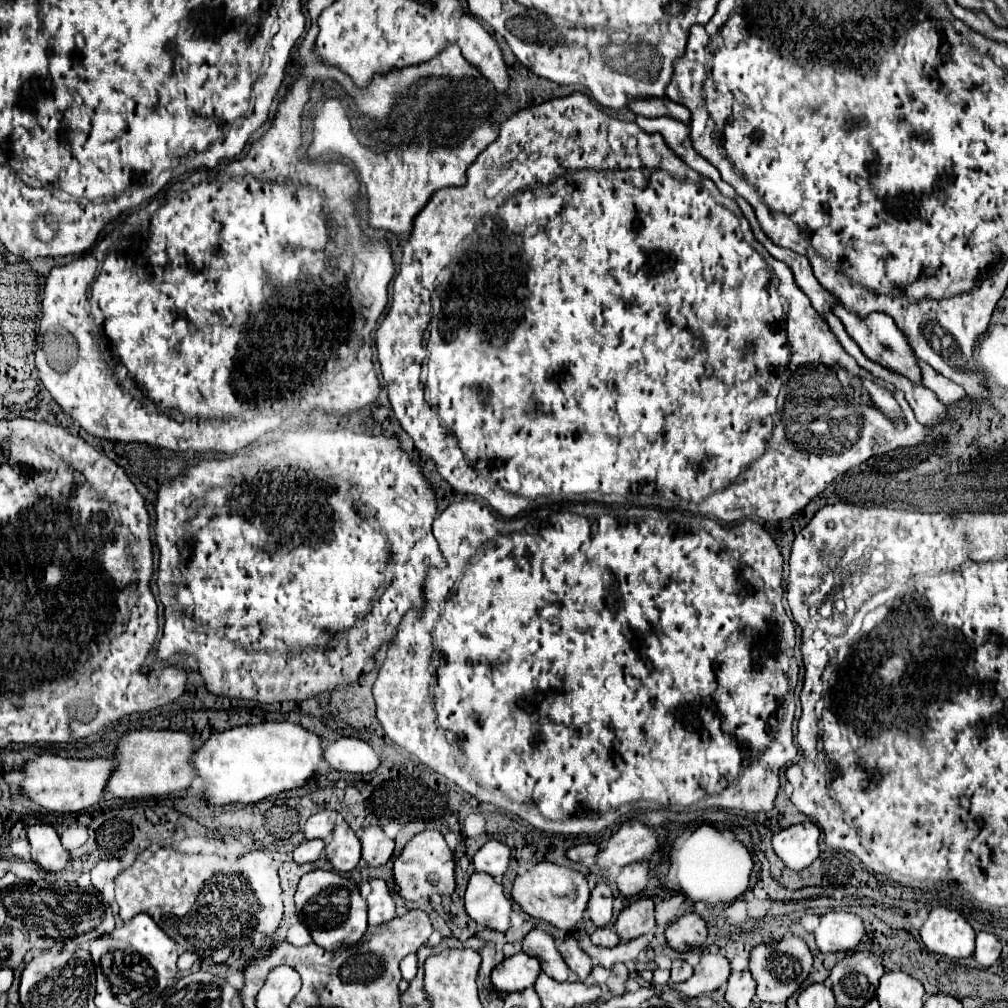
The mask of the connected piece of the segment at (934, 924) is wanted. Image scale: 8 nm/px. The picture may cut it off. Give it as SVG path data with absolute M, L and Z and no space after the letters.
M932 908L926 924L920 928L922 942L930 952L948 958L968 958L974 954L974 930L954 910Z

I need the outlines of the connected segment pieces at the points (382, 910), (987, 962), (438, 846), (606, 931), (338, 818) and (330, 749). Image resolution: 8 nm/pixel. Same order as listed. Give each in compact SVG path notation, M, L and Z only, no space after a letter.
M370 880L372 892L368 894L368 922L372 926L390 922L396 916L396 906L390 888L384 880Z
M978 932L976 936L976 954L974 960L982 966L992 966L1002 952L1002 944L994 934L988 932Z
M424 830L410 838L398 858L394 858L392 868L392 880L394 880L394 892L398 892L404 900L418 900L428 898L432 894L450 896L456 890L454 880L454 856L450 846L446 844L446 838L438 830Z
M608 926L598 928L598 930L590 936L590 940L592 940L592 944L604 946L604 948L612 948L612 946L616 946L616 944L620 942L620 938L616 936L616 932L614 932L612 928L608 928Z
M336 810L318 812L318 814L314 814L314 816L308 818L308 822L306 822L306 826L304 826L304 838L306 838L306 840L320 838L320 840L328 842L334 826L342 824L342 820L344 820L342 814L336 812Z
M340 738L324 748L324 760L334 770L346 770L354 774L374 772L380 764L376 752L362 740Z

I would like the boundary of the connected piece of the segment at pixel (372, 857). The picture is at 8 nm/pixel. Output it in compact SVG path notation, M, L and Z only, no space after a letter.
M380 826L364 828L360 842L362 842L362 858L368 862L368 866L382 866L392 858L394 840L390 840Z

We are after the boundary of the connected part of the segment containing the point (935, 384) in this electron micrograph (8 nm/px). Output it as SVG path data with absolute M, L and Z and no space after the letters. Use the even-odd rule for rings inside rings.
M920 362L922 366L922 384L926 388L930 388L932 392L936 392L936 396L944 402L944 404L958 404L966 398L966 392L962 390L962 386L950 382L948 378L942 378L940 374L934 374L934 370L930 370L930 366L926 366L924 362Z

